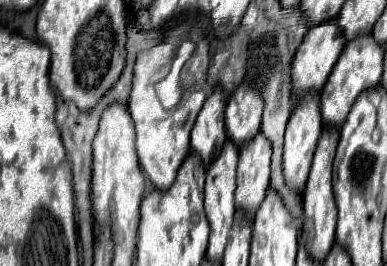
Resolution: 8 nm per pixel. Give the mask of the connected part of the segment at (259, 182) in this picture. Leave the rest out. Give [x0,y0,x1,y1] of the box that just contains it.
[235,133,271,221]

